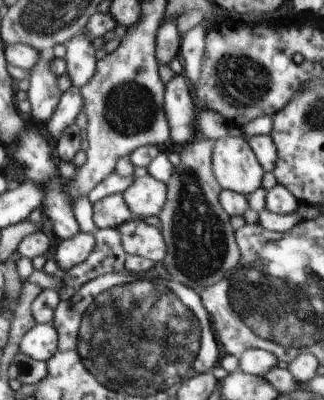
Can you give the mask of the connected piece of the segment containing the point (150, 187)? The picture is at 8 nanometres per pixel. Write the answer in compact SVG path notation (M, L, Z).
M150 175L136 178L136 181L123 191L122 197L134 216L157 216L168 199L166 184Z

